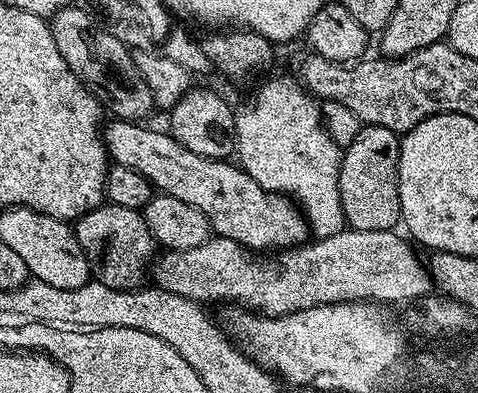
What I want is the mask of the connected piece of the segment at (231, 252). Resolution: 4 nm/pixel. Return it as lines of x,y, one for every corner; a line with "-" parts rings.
346,226
339,234
331,234
331,238
314,239
264,258
231,238
214,235
207,242
203,242
203,246
195,246
182,252
166,251
165,257
152,265
151,280
156,287
171,294
179,294
188,300
225,300
221,302
229,306
248,308
249,311
260,312
263,316
286,316
324,304
390,302
389,300
413,300
416,296
428,297
431,292
428,267
417,257
418,249
404,235
397,235
396,231
355,230

